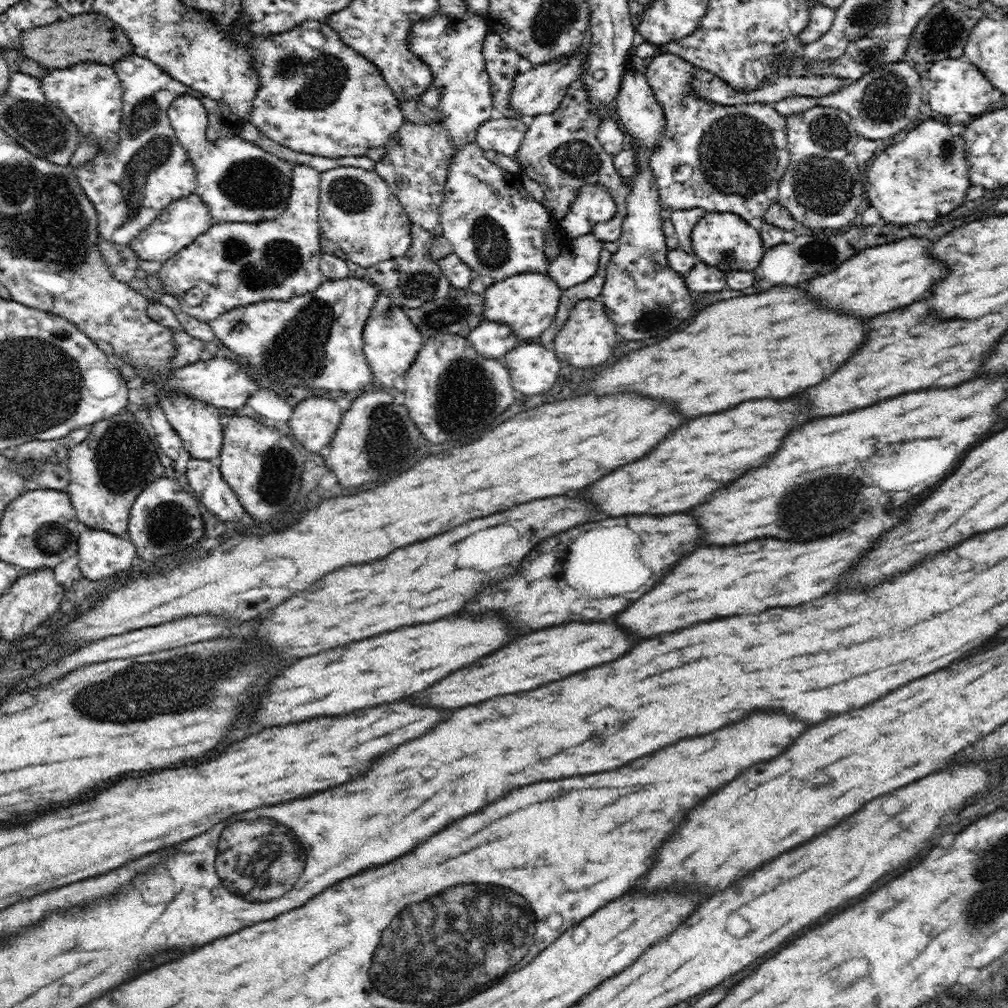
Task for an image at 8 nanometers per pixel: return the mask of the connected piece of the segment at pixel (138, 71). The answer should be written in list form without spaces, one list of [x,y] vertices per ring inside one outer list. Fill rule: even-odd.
[[[134,52],[117,60],[113,64],[113,67],[123,86],[122,115],[120,118],[120,132],[118,132],[120,140],[118,140],[118,146],[114,148],[114,153],[108,153],[108,150],[105,150],[104,153],[98,152],[94,159],[75,167],[75,173],[85,195],[95,206],[101,238],[120,245],[130,245],[131,240],[134,240],[140,232],[148,228],[148,225],[157,216],[160,216],[160,213],[171,202],[194,194],[196,190],[197,174],[194,165],[188,159],[188,150],[178,142],[169,116],[167,115],[172,101],[182,95],[190,95],[201,100],[209,115],[207,138],[213,143],[219,139],[238,135],[241,126],[244,126],[245,122],[237,118],[225,102],[212,100],[201,92],[190,88],[188,85],[182,84],[179,80],[172,78],[158,64],[147,58],[138,56]]]

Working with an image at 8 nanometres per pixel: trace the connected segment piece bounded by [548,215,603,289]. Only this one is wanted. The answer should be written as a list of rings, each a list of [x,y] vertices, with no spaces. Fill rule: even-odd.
[[[551,215],[551,227],[554,228],[556,235],[560,238],[560,254],[553,260],[548,260],[548,275],[562,289],[570,288],[588,280],[596,274],[599,258],[602,250],[602,241],[598,240],[591,232],[582,236],[571,236],[564,232],[559,226],[560,219]]]

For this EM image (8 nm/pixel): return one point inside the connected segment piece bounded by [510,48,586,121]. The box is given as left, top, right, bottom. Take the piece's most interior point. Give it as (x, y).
(538, 91)

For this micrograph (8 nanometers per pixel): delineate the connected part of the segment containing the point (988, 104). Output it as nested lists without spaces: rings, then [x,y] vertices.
[[[950,58],[936,62],[929,72],[930,84],[929,104],[933,114],[962,114],[968,118],[975,118],[976,114],[982,115],[992,109],[995,105],[992,102],[992,91],[995,89],[992,83],[980,72],[980,69],[969,61],[962,61],[959,58]]]

